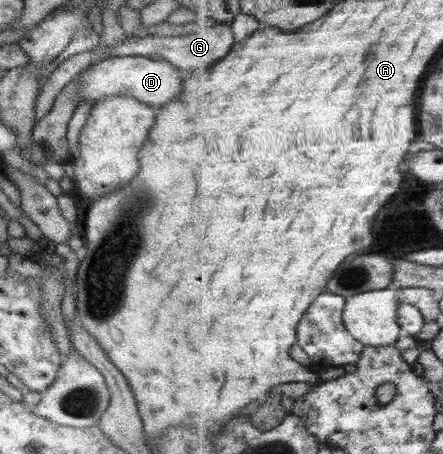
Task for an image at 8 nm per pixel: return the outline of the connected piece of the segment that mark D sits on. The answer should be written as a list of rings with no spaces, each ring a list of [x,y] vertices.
[[[140,55],[109,56],[91,64],[80,77],[79,101],[99,101],[105,97],[133,97],[150,108],[159,108],[176,100],[182,90],[183,79],[176,67],[165,60],[154,61]]]

